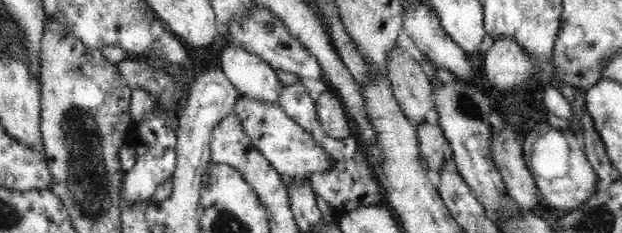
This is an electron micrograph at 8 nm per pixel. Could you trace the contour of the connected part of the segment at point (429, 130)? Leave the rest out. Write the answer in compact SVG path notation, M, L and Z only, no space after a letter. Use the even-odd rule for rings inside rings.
M431 117L423 125L417 128L417 138L420 144L420 155L426 162L427 170L441 172L445 164L446 138L442 134L441 127Z

